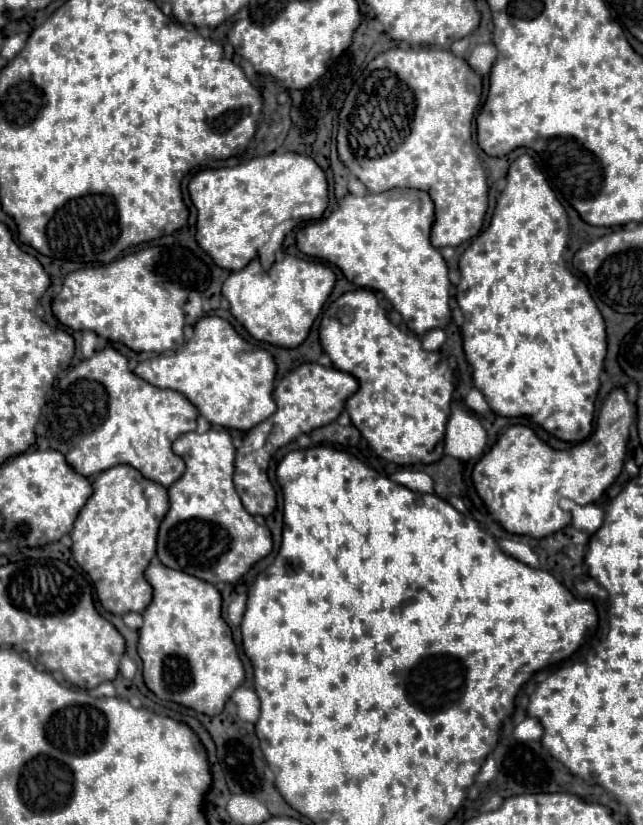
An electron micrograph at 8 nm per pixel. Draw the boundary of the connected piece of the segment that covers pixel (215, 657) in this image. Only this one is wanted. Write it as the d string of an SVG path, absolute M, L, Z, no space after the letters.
M151 563L145 569L147 581L153 585L153 601L143 611L143 627L139 629L137 651L143 659L143 677L147 687L165 701L175 701L205 715L219 715L231 693L243 683L245 669L233 643L233 633L221 617L221 593L215 585L165 567Z

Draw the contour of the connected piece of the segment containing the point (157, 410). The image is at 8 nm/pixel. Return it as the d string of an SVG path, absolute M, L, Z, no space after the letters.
M113 347L97 351L91 359L81 361L63 379L59 379L49 395L49 403L43 409L43 423L47 427L45 437L49 439L51 449L61 451L77 473L93 477L93 473L101 473L109 467L125 463L141 471L143 477L161 483L163 487L175 483L185 471L185 463L179 455L173 453L171 443L179 435L195 431L197 417L197 407L185 395L173 389L159 389L149 385L129 369L127 357Z

